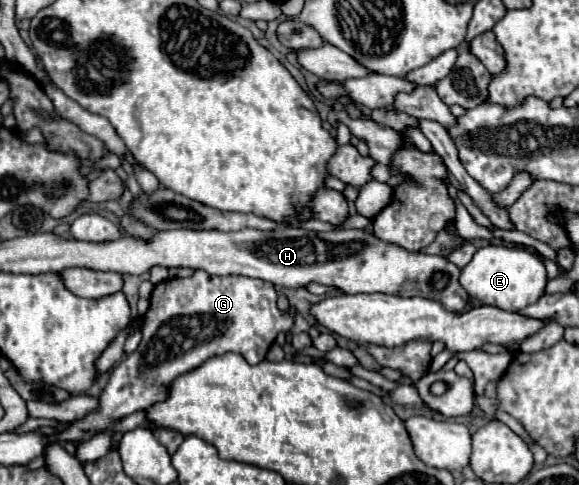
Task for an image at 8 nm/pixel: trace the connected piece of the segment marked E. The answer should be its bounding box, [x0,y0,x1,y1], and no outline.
[460,245,548,311]

